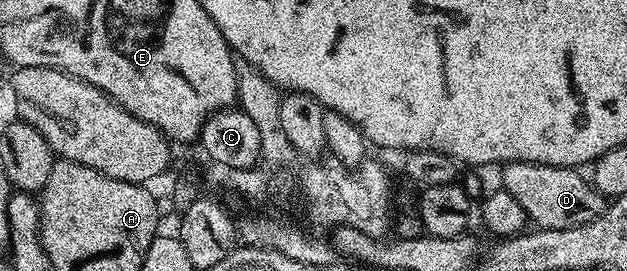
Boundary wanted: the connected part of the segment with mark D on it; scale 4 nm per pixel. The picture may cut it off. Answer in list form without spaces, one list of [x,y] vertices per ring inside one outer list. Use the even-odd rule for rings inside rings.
[[[509,163],[502,168],[502,190],[512,195],[525,209],[528,220],[536,228],[573,229],[585,225],[602,213],[605,206],[604,195],[586,178],[579,176],[578,170],[570,167],[550,167],[540,163]]]

